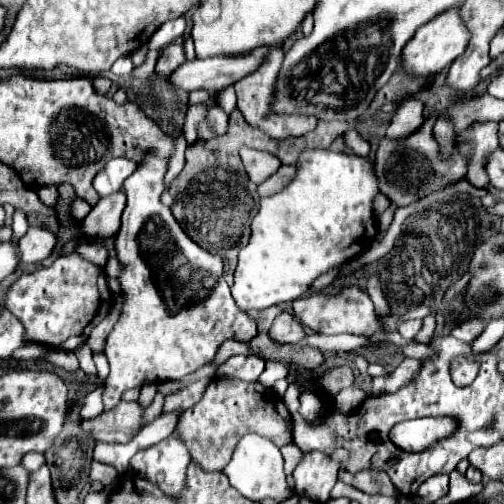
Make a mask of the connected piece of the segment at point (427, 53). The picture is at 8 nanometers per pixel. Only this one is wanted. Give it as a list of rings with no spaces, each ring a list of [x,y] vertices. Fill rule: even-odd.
[[[458,7],[440,13],[438,17],[434,17],[434,21],[422,25],[414,37],[406,43],[406,47],[402,49],[402,67],[406,71],[408,77],[412,79],[428,79],[436,73],[440,73],[444,67],[448,67],[460,53],[464,53],[466,45],[468,45],[468,29],[464,27],[464,23],[458,17]]]

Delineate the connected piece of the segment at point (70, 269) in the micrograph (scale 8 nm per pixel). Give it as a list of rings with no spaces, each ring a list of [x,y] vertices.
[[[76,251],[68,253],[68,255],[60,255],[48,269],[38,269],[34,273],[26,273],[22,275],[6,293],[4,297],[4,307],[22,321],[24,329],[26,329],[26,337],[32,341],[40,341],[46,343],[52,349],[64,349],[64,351],[74,351],[76,347],[80,347],[86,337],[90,335],[94,321],[98,321],[102,317],[102,309],[104,309],[104,299],[98,291],[98,275],[100,269],[86,261],[84,257],[80,257]]]

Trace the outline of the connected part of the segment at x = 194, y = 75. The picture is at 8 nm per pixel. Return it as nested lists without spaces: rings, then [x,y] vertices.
[[[260,47],[238,57],[210,57],[204,61],[202,59],[186,61],[168,77],[168,81],[174,87],[188,93],[194,89],[204,89],[208,93],[214,93],[258,69],[268,49],[270,47]]]

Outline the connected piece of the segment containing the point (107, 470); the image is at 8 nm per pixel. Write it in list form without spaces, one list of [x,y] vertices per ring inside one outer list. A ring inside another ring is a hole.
[[[98,461],[92,463],[90,481],[100,481],[102,485],[110,485],[110,481],[114,481],[114,477],[118,477],[118,471],[114,467],[104,465],[104,463],[98,463]]]

